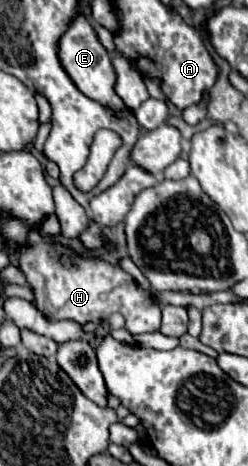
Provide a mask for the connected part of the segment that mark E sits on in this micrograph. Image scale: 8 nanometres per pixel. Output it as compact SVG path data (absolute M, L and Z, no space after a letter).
M76 16L68 24L68 30L62 34L62 38L58 40L58 58L60 58L62 68L66 70L66 74L72 78L72 82L76 84L76 88L82 94L86 94L88 98L92 98L108 108L126 108L124 102L118 98L118 94L114 92L116 74L114 74L110 56L108 56L106 48L98 42L96 32L92 30L90 22L84 16Z

